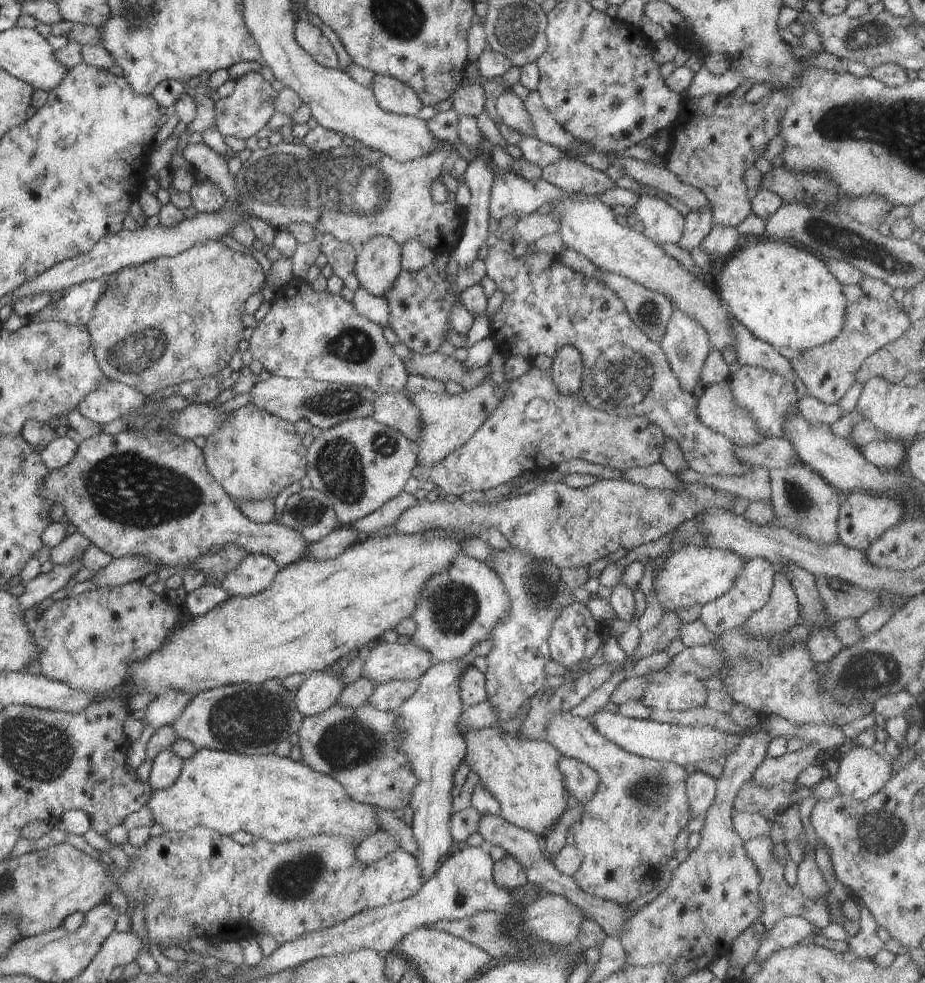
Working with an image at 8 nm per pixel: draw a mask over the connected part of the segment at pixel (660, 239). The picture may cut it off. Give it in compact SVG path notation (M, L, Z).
M642 194L633 210L644 224L643 233L658 246L676 243L684 232L685 218L665 198Z

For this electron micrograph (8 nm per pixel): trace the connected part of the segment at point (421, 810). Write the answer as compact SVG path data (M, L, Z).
M462 659L436 662L419 678L417 691L396 712L399 729L403 732L399 749L409 758L418 780L409 805L414 809L411 826L419 846L420 854L416 858L424 880L434 876L438 860L450 854L452 848L449 829L452 778L467 751L463 734L458 730L464 709L459 695L460 677L464 671Z

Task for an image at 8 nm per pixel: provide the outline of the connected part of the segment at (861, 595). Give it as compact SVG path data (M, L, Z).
M814 578L829 620L833 622L859 619L877 601L877 592L866 592L835 578Z

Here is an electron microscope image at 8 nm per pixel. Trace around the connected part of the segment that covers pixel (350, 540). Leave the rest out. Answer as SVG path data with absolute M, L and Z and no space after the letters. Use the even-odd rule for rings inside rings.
M340 525L324 538L310 543L309 554L307 556L310 559L318 559L319 561L333 559L362 538L352 526Z

